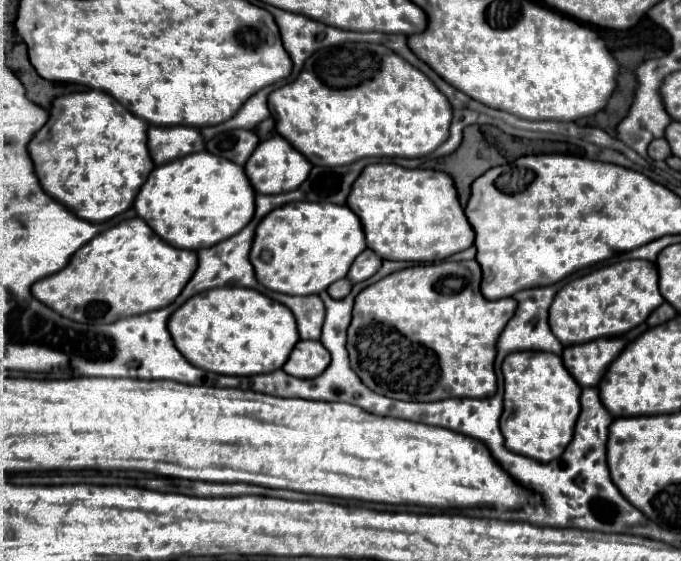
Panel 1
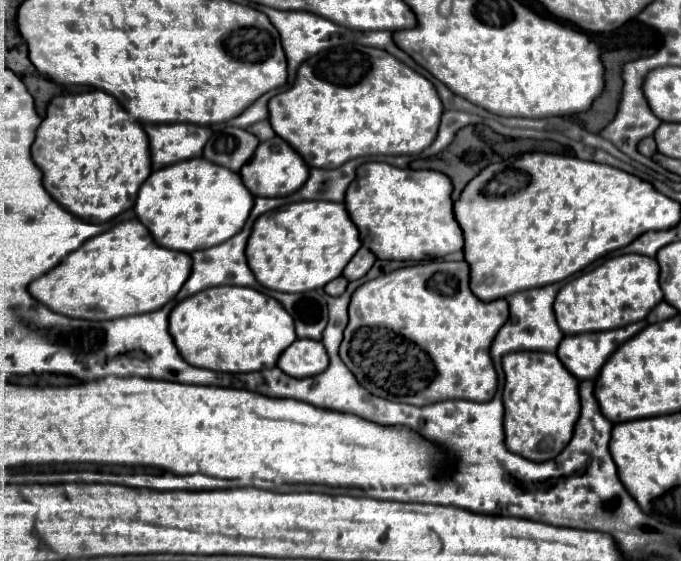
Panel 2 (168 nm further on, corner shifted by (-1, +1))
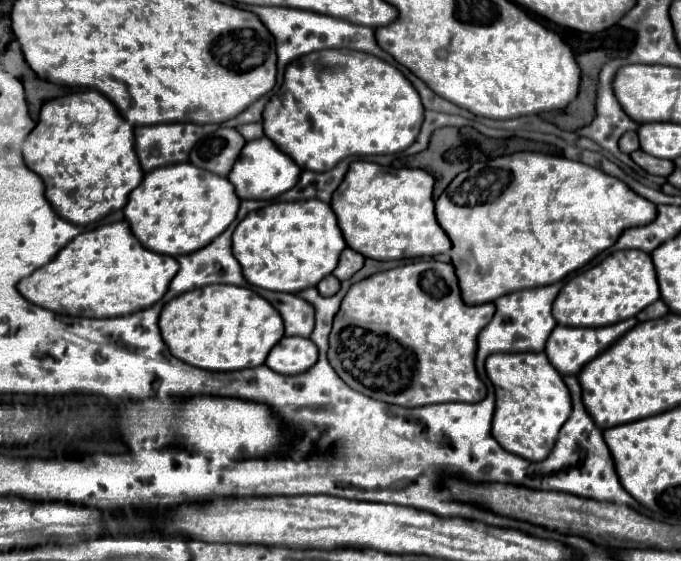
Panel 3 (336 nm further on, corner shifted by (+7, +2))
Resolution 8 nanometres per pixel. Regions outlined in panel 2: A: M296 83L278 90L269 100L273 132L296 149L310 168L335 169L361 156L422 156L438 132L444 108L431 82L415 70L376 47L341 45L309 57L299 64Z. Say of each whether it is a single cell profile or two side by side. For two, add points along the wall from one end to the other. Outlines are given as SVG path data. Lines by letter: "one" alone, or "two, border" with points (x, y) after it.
A: one

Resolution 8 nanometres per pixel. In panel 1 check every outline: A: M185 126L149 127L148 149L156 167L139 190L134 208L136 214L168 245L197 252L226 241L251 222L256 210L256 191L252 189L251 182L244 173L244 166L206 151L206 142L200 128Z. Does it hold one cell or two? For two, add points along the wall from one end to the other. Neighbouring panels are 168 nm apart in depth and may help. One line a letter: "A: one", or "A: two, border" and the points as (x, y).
A: two, border (205, 150), (189, 152), (184, 156), (168, 160), (156, 166)

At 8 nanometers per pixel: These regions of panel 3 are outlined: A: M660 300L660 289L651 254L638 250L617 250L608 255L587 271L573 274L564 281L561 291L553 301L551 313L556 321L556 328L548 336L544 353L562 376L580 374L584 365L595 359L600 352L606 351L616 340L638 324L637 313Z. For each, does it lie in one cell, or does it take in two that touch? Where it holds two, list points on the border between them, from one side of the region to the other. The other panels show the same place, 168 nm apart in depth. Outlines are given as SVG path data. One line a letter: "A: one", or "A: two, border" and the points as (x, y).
A: two, border (635, 317), (633, 315), (598, 327), (575, 327), (556, 324)

